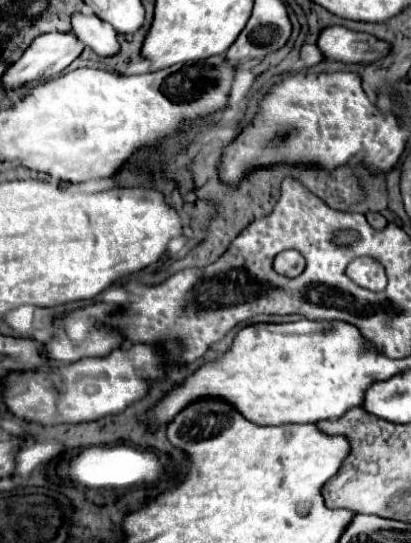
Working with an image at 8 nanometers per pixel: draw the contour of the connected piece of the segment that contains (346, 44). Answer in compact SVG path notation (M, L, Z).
M324 27L318 35L318 49L326 59L360 63L376 61L388 53L388 43L346 27Z

